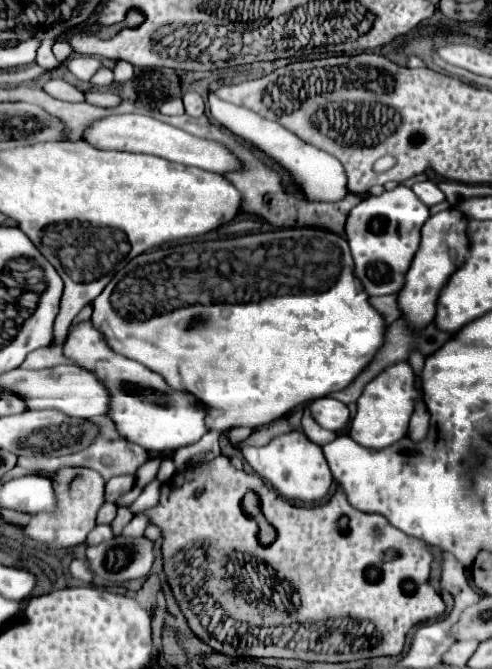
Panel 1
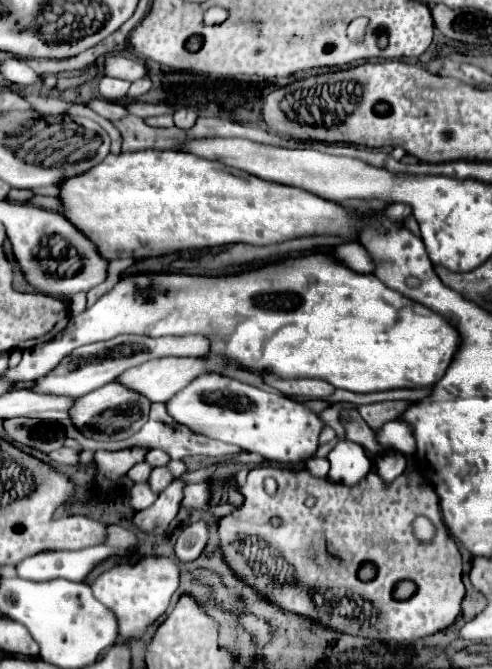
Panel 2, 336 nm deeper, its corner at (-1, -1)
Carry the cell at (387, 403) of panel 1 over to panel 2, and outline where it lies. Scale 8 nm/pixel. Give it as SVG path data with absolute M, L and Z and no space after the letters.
M398 419L388 421L376 435L378 435L378 441L384 445L384 449L394 449L406 455L414 453L416 441L412 437L410 425L404 421L398 421Z

